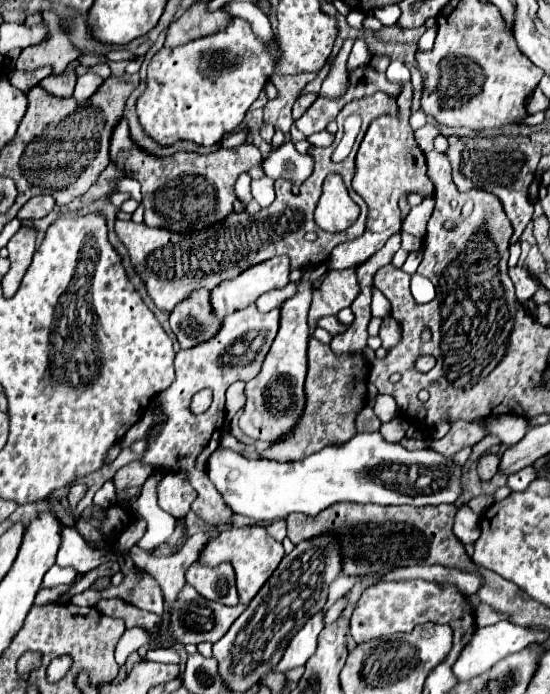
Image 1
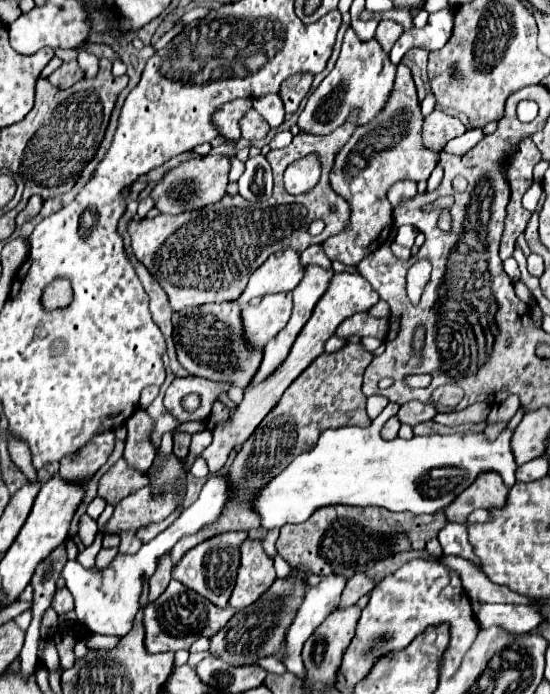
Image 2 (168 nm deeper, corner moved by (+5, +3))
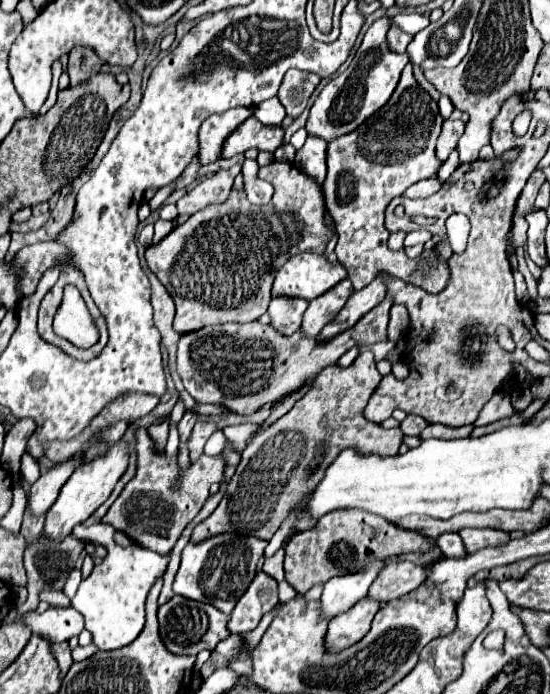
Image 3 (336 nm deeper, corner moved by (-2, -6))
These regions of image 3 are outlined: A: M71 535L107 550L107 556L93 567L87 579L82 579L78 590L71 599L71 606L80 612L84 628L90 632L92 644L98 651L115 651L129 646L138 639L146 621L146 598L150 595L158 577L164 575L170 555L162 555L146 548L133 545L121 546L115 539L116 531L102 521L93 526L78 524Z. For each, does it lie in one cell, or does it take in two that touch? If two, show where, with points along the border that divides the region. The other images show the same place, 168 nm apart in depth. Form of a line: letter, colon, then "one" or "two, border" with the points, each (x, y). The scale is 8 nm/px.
A: one

